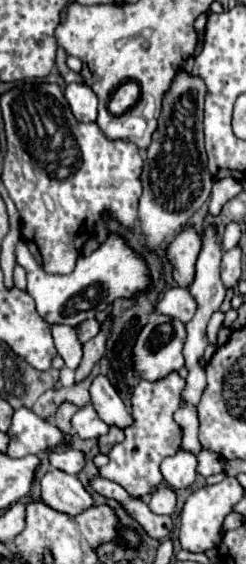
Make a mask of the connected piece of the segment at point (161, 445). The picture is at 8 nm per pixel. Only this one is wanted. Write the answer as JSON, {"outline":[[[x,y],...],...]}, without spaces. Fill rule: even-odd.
{"outline":[[[174,373],[158,383],[140,381],[140,385],[132,393],[132,419],[134,423],[124,429],[126,439],[114,445],[108,453],[110,463],[100,467],[100,477],[116,481],[122,485],[132,497],[144,497],[152,493],[164,479],[160,473],[160,463],[164,457],[174,455],[180,449],[182,429],[174,423],[172,415],[180,407],[182,399],[182,383],[184,379]]]}

